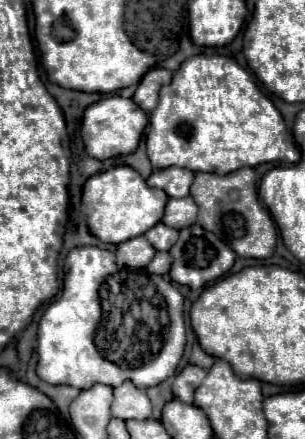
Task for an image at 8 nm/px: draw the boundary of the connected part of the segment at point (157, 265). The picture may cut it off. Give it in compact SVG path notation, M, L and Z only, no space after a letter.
M157 252L155 254L155 258L151 260L151 264L147 266L147 272L151 272L151 274L159 274L159 276L165 276L167 272L169 272L169 268L171 268L171 256L169 256L169 252Z

